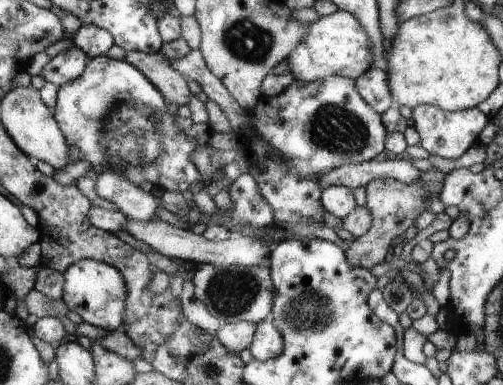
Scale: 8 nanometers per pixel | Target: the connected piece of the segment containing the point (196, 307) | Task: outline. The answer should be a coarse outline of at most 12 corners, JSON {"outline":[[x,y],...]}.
{"outline":[[190,277],[179,300],[183,314],[197,328],[215,335],[223,322],[195,298]]}

